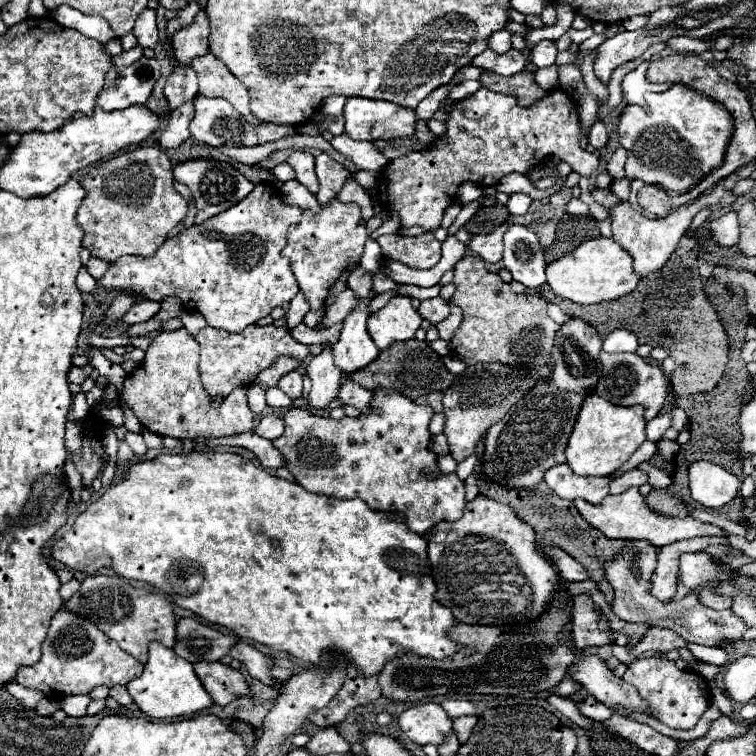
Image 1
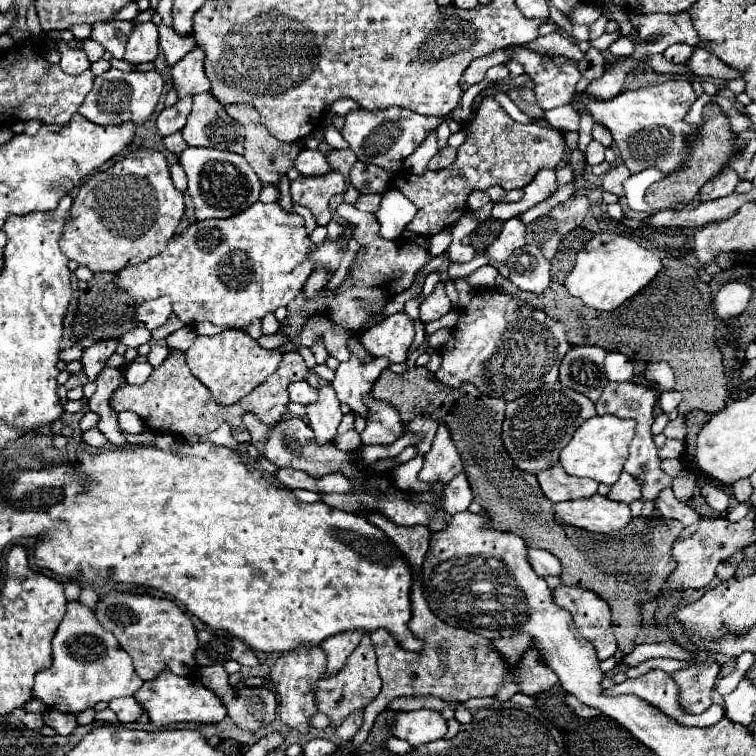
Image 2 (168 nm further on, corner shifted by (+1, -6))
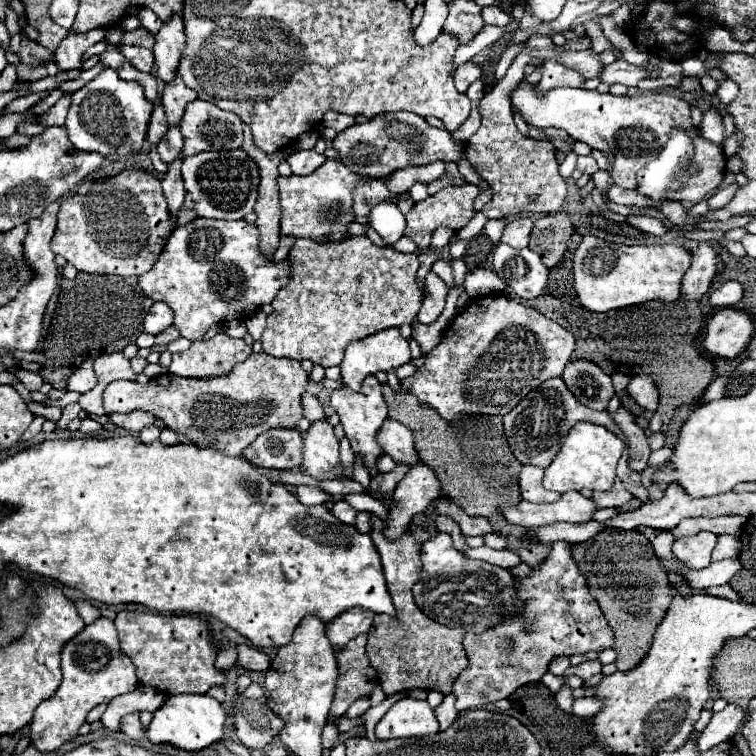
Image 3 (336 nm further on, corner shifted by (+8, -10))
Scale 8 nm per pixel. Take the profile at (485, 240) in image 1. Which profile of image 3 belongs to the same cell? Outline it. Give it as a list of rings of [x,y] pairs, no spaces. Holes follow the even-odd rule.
[[[528,216],[512,218],[512,222],[506,224],[500,242],[514,246],[514,248],[526,248],[530,240],[530,230],[532,230],[532,218]]]

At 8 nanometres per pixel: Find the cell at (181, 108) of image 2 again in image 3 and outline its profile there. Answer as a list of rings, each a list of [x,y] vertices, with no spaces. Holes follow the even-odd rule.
[[[168,126],[168,132],[160,138],[160,142],[156,144],[156,150],[160,154],[160,158],[170,164],[176,156],[180,156],[182,150],[182,134],[178,126]]]

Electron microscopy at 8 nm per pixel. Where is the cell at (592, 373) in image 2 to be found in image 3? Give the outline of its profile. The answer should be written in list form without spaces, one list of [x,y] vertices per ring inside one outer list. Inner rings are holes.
[[[568,362],[566,370],[562,372],[562,380],[566,382],[568,390],[578,398],[578,402],[592,410],[606,410],[610,398],[614,396],[610,376],[604,374],[602,368],[596,366],[596,362]]]

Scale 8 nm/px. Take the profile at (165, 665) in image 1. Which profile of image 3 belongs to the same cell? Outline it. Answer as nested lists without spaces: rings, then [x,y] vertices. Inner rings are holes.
[[[180,694],[166,698],[164,704],[154,712],[146,736],[154,744],[168,742],[184,750],[202,750],[224,736],[224,722],[224,708],[218,700],[210,698],[208,694]]]

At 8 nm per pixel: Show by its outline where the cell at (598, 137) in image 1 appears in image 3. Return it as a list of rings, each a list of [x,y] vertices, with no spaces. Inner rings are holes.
[[[578,156],[578,166],[576,166],[582,174],[586,176],[592,176],[596,170],[598,170],[598,164],[592,156]]]

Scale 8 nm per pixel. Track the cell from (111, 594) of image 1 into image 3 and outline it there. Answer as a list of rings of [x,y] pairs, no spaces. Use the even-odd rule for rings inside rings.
[[[122,610],[114,620],[120,648],[136,666],[140,684],[152,686],[164,694],[206,694],[210,686],[224,686],[226,676],[214,668],[216,650],[204,620],[194,616],[154,614]]]

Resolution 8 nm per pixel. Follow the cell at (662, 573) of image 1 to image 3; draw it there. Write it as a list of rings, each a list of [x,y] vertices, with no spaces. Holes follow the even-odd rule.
[[[698,532],[694,536],[682,536],[674,542],[672,552],[678,560],[682,560],[688,568],[702,570],[710,564],[710,554],[716,546],[716,534]]]

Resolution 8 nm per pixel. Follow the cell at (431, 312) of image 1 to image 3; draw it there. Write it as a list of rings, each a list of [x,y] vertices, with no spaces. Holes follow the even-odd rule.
[[[428,272],[424,284],[426,284],[426,288],[424,288],[422,308],[420,308],[420,312],[418,312],[418,322],[422,322],[422,324],[432,324],[432,322],[436,322],[436,318],[438,318],[440,312],[444,310],[448,286],[446,286],[436,274],[432,274],[432,272]]]

